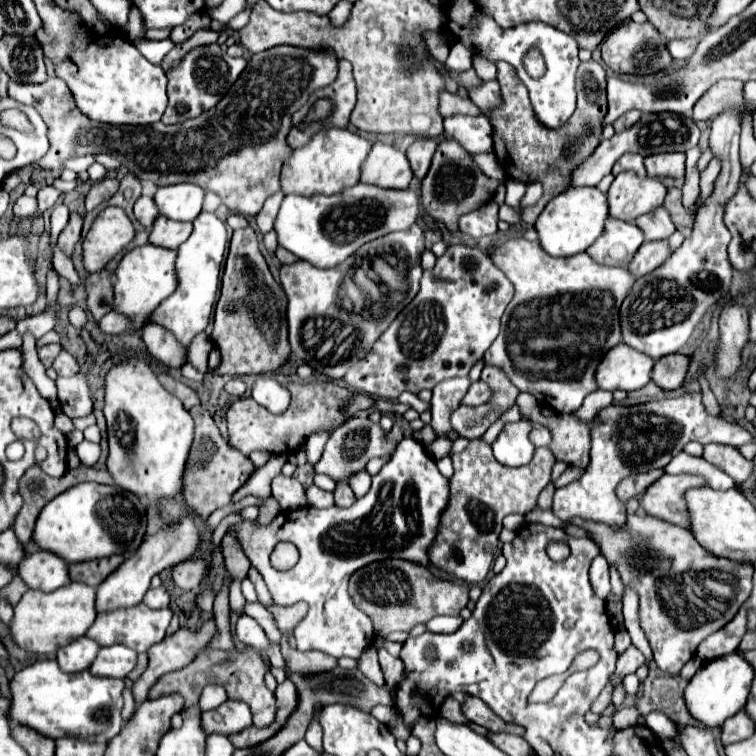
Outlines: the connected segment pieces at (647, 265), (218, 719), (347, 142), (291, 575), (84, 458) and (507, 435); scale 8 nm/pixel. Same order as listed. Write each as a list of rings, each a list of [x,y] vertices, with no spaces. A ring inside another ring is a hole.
[[[646,241],[640,245],[640,251],[636,251],[634,259],[630,261],[628,271],[632,271],[632,275],[636,277],[648,275],[660,265],[664,265],[670,255],[672,255],[672,249],[668,241]]]
[[[228,699],[226,703],[222,703],[212,711],[204,711],[202,719],[204,719],[204,729],[208,729],[208,733],[224,733],[224,735],[238,733],[244,727],[253,724],[250,707],[244,701],[232,701],[232,699]]]
[[[328,127],[312,135],[312,139],[294,149],[294,153],[284,161],[282,165],[282,191],[284,193],[300,193],[300,195],[312,195],[312,193],[324,193],[334,195],[342,191],[344,187],[352,187],[360,181],[362,163],[366,161],[368,153],[372,149],[372,141],[342,129],[342,127]]]
[[[406,437],[398,443],[394,455],[382,467],[382,471],[372,477],[370,491],[362,499],[358,499],[352,507],[340,509],[340,507],[332,505],[328,509],[318,509],[318,507],[308,505],[308,507],[302,507],[300,511],[290,511],[290,513],[282,511],[266,527],[260,527],[252,521],[244,521],[234,527],[238,529],[238,539],[242,543],[246,557],[264,577],[274,603],[276,605],[294,605],[298,601],[308,603],[308,615],[294,629],[298,651],[318,649],[332,657],[358,659],[360,653],[374,641],[374,629],[372,629],[372,621],[368,619],[368,615],[364,615],[354,605],[352,597],[348,595],[350,575],[356,569],[360,569],[372,561],[390,559],[390,557],[408,559],[418,565],[428,565],[428,555],[426,555],[428,543],[432,543],[432,535],[436,535],[436,523],[440,519],[440,511],[444,511],[444,503],[448,503],[448,479],[442,477],[432,455],[426,451],[424,445],[412,437]],[[278,541],[290,541],[300,551],[300,561],[288,571],[276,571],[268,561],[268,557]]]
[[[84,439],[82,443],[76,445],[76,453],[78,453],[78,457],[80,457],[80,461],[82,461],[84,465],[92,467],[92,465],[98,461],[98,457],[100,457],[100,447],[98,447],[96,443]]]
[[[524,419],[518,423],[506,423],[494,441],[494,457],[508,467],[522,467],[532,461],[536,447],[530,441],[534,421]]]

